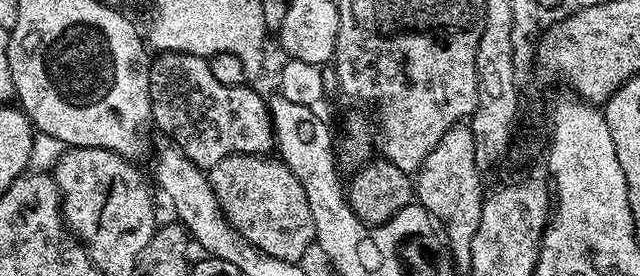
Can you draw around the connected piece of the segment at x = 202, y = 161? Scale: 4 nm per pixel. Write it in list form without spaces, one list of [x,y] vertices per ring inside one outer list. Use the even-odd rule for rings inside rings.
[[[161,52],[151,58],[148,67],[148,86],[150,87],[150,95],[152,96],[152,119],[151,124],[157,125],[162,132],[165,133],[165,138],[170,139],[171,144],[176,145],[182,151],[182,155],[205,171],[213,169],[218,163],[222,163],[222,159],[226,159],[235,153],[254,153],[257,155],[268,155],[273,152],[276,144],[276,133],[272,130],[272,114],[268,112],[268,104],[265,98],[260,98],[254,90],[248,89],[247,84],[243,85],[227,85],[226,83],[218,83],[218,79],[214,79],[214,75],[210,71],[207,60],[198,55],[190,55],[189,53],[165,53]]]

